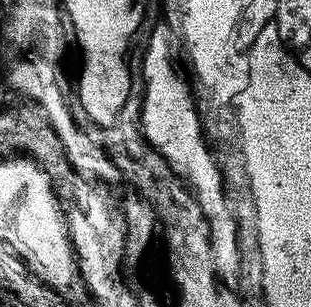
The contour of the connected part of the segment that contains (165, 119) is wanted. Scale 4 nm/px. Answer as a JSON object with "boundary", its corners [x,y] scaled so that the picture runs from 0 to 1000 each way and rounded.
{"boundary":[[[521,72],[489,98],[457,192],[457,238],[469,257],[450,394],[457,436],[486,485],[518,518],[534,521],[547,534],[547,550],[588,586],[688,586],[688,573],[707,573],[711,550],[695,531],[695,508],[685,508],[662,476],[650,391],[637,381],[633,345],[624,342],[627,303],[605,261],[598,277],[595,254],[559,225],[559,169],[547,160],[547,91],[534,78]]]}

